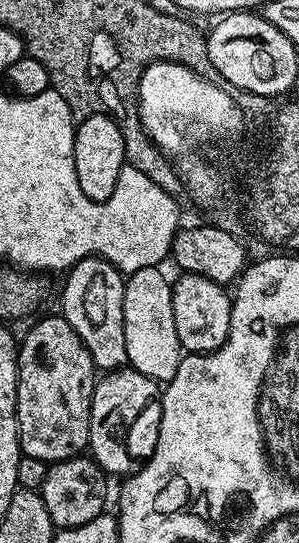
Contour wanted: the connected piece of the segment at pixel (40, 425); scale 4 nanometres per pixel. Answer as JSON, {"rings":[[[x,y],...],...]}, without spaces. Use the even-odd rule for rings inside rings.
{"rings":[[[60,314],[49,315],[36,324],[30,326],[29,332],[23,336],[19,343],[17,353],[17,439],[21,443],[21,454],[27,457],[35,457],[39,461],[50,465],[64,459],[76,459],[88,448],[89,445],[89,410],[91,409],[91,397],[93,396],[93,384],[95,382],[95,368],[91,361],[91,353],[87,353],[87,345],[71,329],[71,325]]]}

